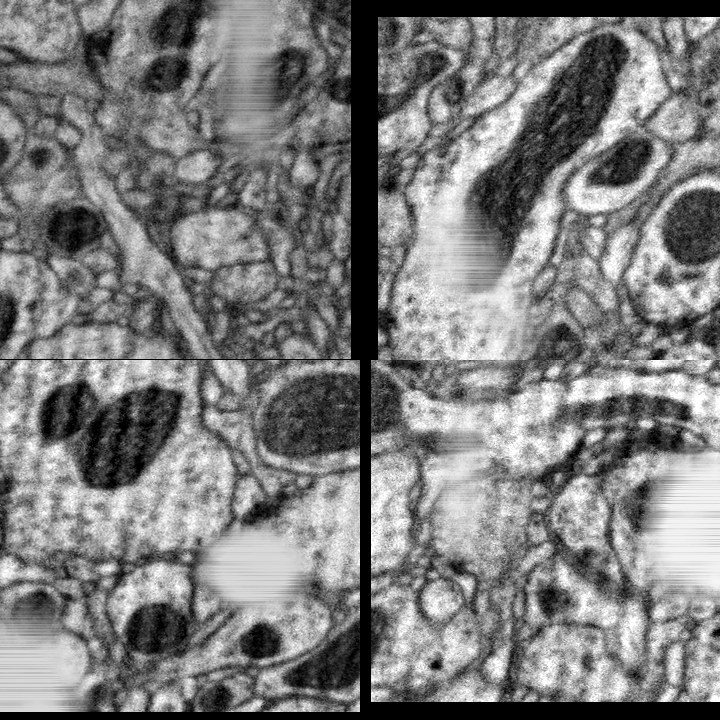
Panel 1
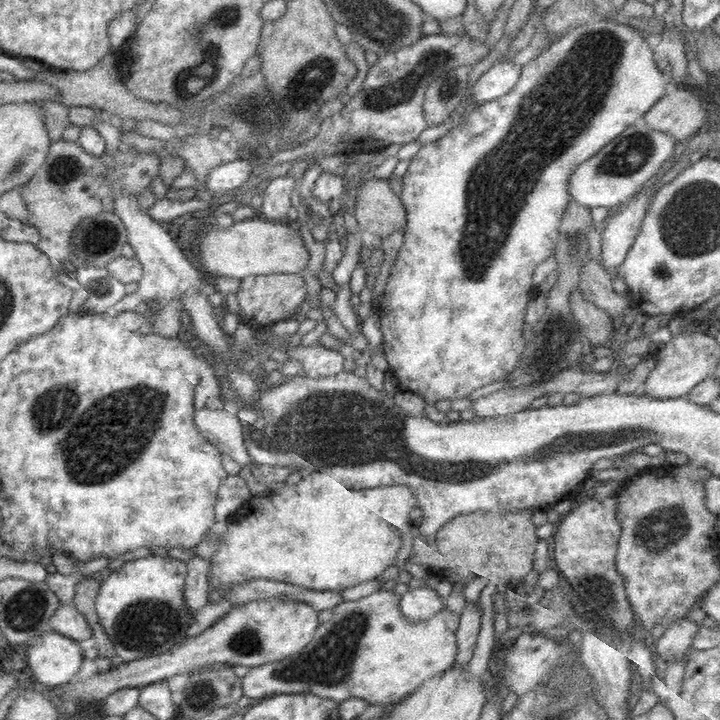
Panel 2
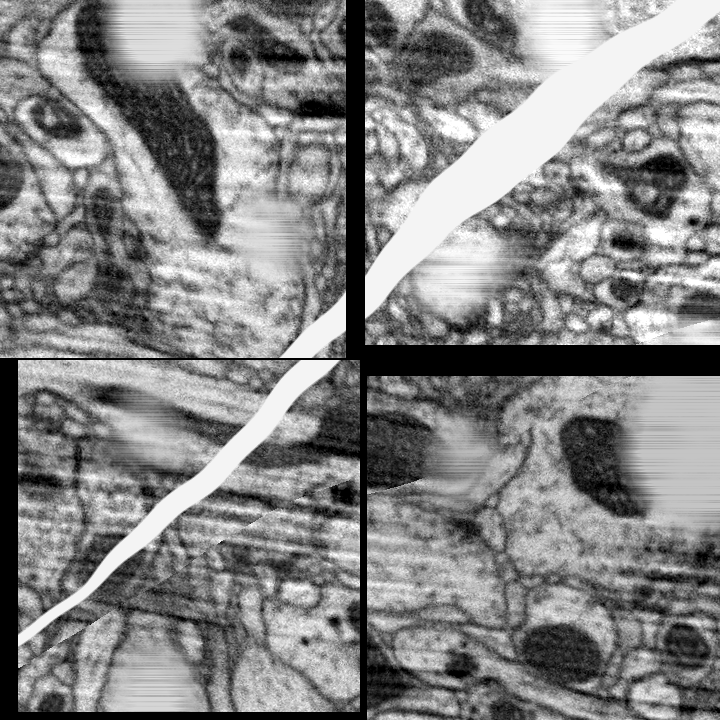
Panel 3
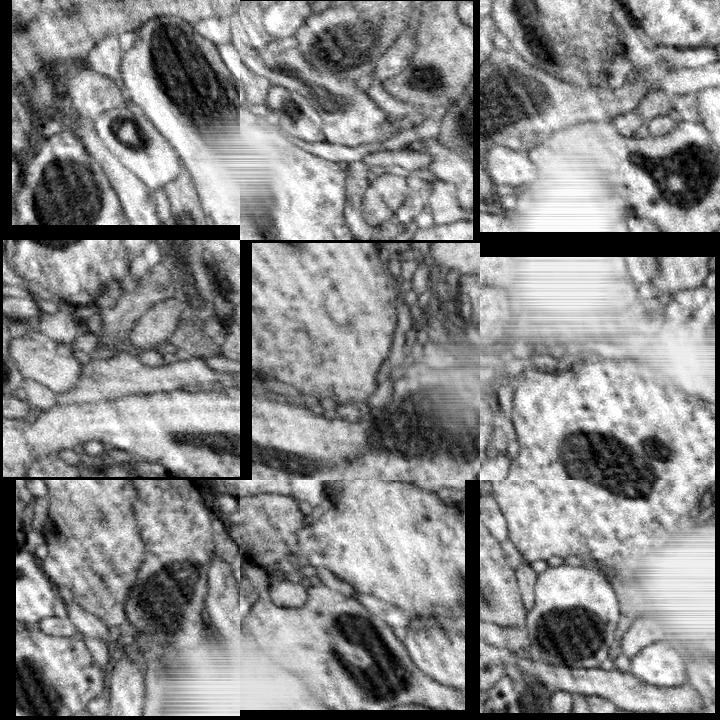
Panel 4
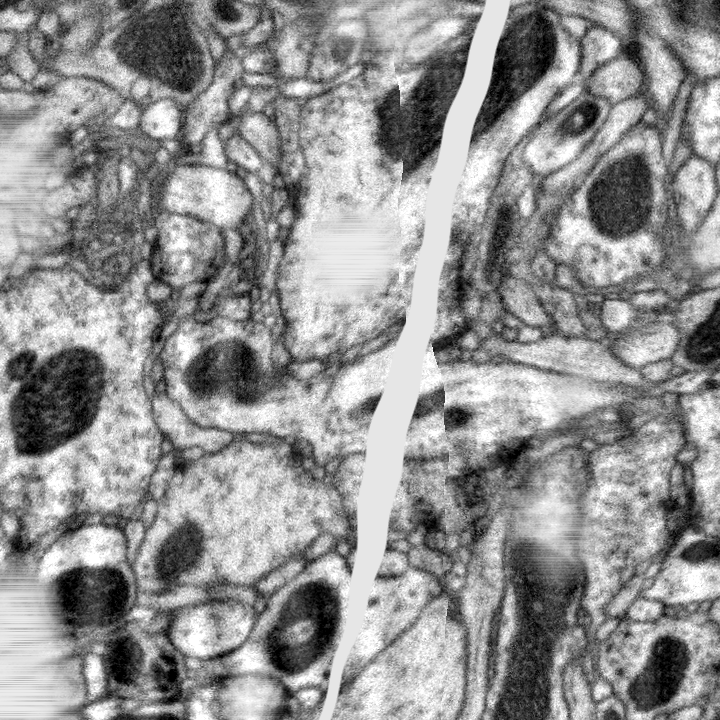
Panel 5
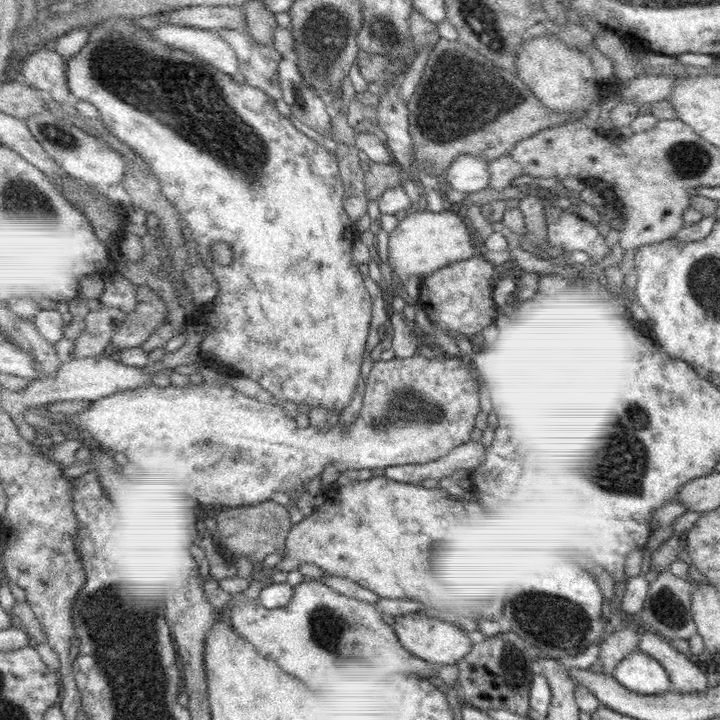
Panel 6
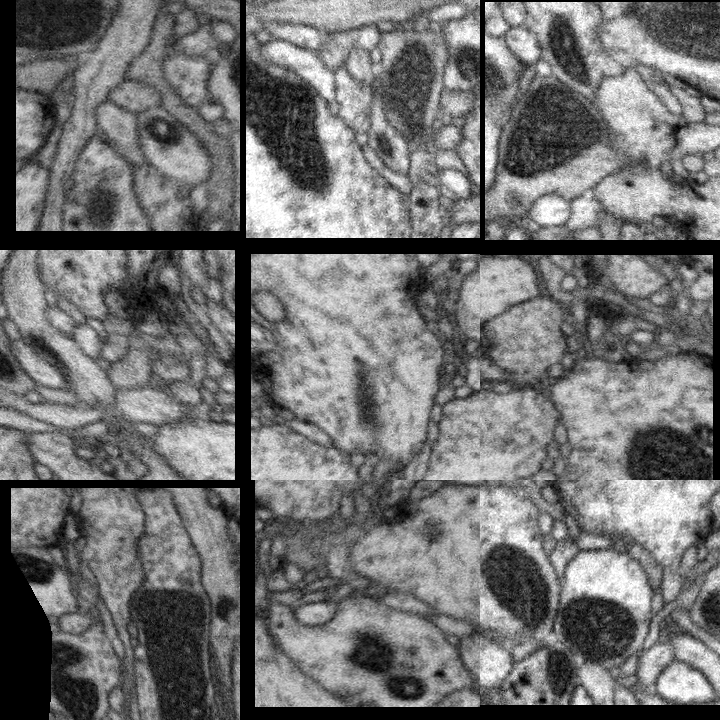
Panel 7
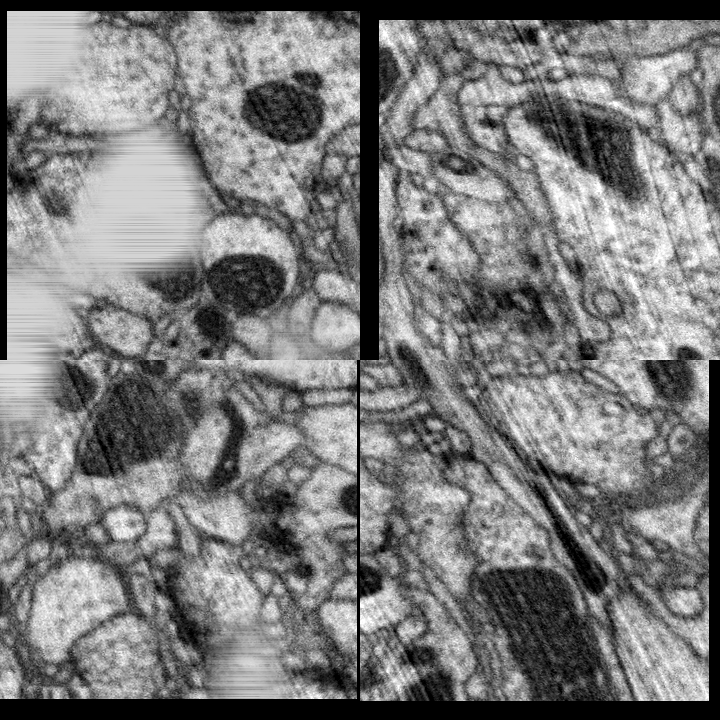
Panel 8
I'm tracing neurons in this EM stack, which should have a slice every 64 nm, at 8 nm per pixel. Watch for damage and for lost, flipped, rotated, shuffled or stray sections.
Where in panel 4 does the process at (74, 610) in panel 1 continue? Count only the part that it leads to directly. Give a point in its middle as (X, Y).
(645, 631)

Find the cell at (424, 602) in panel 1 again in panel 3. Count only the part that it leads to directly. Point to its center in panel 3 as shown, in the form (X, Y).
(304, 593)

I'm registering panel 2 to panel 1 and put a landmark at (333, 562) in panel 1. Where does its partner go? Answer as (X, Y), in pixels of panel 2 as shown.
(319, 560)

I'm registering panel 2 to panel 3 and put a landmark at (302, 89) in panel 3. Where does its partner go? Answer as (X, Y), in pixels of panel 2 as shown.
(378, 125)

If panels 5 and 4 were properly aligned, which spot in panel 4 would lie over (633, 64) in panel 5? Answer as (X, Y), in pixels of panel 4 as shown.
(76, 78)

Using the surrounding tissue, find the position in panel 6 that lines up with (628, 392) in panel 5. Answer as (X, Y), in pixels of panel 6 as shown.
(46, 410)

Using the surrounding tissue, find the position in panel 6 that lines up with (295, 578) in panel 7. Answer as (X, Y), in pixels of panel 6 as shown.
(243, 563)

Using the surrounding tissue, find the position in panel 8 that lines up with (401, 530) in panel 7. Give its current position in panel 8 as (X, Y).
(23, 199)

